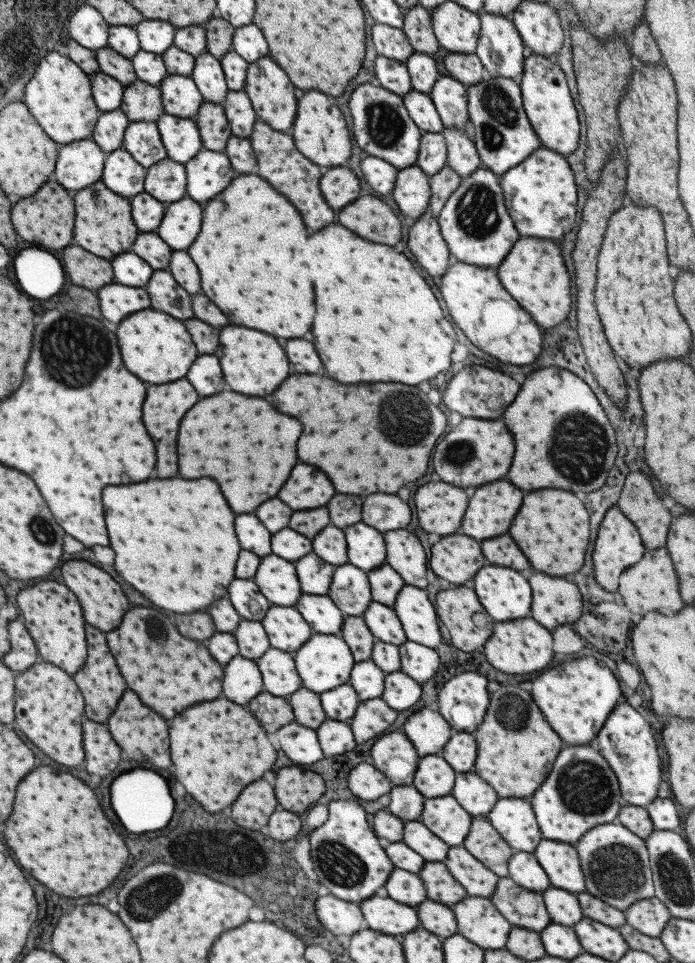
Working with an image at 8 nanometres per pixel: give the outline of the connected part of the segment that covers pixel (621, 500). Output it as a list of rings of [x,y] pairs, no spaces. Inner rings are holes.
[[[633,470],[625,475],[615,505],[635,526],[645,550],[665,545],[673,518],[655,494],[651,480],[643,472]]]

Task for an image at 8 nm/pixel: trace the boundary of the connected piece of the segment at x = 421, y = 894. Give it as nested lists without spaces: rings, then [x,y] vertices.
[[[393,868],[393,872],[389,874],[383,888],[391,900],[397,900],[401,904],[413,906],[413,904],[419,904],[425,900],[425,888],[423,888],[423,882],[419,880],[419,876],[411,874],[411,872],[403,872],[399,868]]]

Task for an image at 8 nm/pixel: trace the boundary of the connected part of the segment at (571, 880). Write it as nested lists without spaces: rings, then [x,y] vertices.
[[[542,838],[531,853],[545,871],[551,886],[571,893],[585,891],[585,878],[573,846]]]

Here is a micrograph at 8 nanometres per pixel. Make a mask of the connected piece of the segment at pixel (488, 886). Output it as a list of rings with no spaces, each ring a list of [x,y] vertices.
[[[463,845],[448,847],[447,858],[442,862],[449,874],[461,884],[468,896],[489,898],[494,892],[498,876],[483,868],[481,861],[473,858]]]

